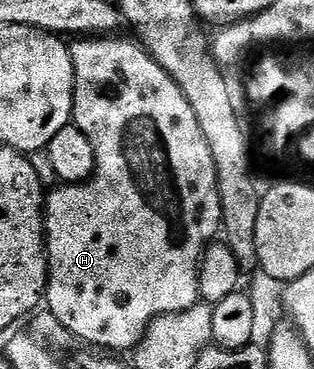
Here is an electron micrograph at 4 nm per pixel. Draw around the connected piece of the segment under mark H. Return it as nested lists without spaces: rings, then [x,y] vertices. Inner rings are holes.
[[[80,37],[71,44],[72,60],[74,61],[74,77],[76,78],[76,88],[74,89],[74,105],[72,106],[72,123],[82,133],[86,133],[86,137],[92,146],[92,152],[96,158],[96,167],[92,171],[92,178],[87,179],[85,183],[70,183],[67,185],[57,186],[55,189],[49,190],[46,195],[44,204],[44,241],[48,253],[48,290],[46,292],[47,310],[59,321],[61,328],[66,332],[69,331],[76,339],[81,339],[84,343],[89,343],[89,348],[100,349],[96,347],[105,347],[105,352],[118,353],[114,351],[131,352],[142,341],[144,334],[148,329],[148,324],[156,318],[162,317],[164,314],[176,314],[179,311],[190,309],[192,306],[201,302],[199,277],[201,271],[201,260],[204,258],[204,252],[209,249],[212,238],[219,236],[222,231],[220,221],[220,190],[216,184],[216,166],[214,165],[214,157],[210,157],[210,145],[206,145],[206,137],[202,137],[202,125],[198,125],[198,117],[194,117],[194,109],[190,109],[190,101],[182,93],[182,89],[170,77],[170,73],[166,69],[162,69],[162,65],[158,65],[155,59],[144,50],[139,42],[133,41],[131,38],[120,39],[121,37]]]

